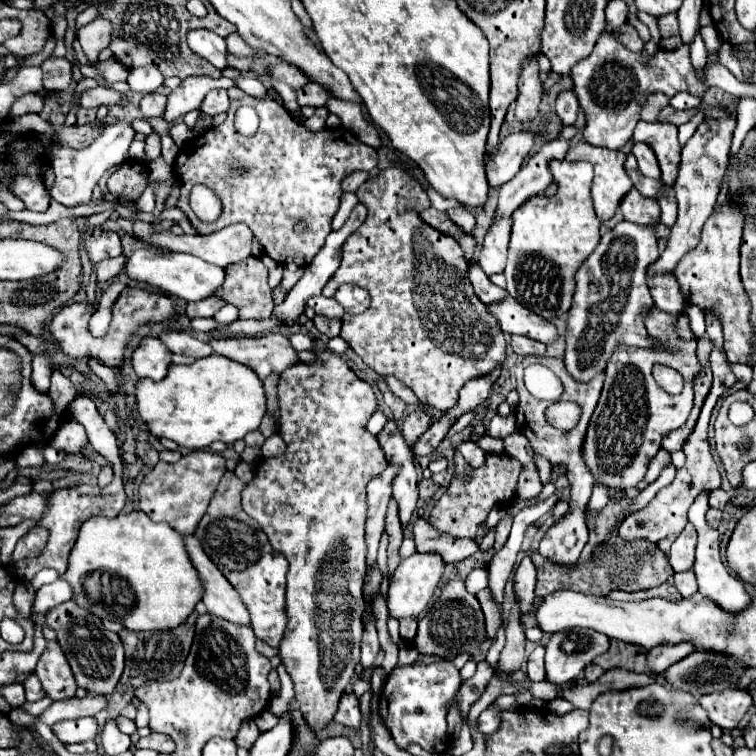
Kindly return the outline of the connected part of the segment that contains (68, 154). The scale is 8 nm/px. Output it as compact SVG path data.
M119 121L115 125L107 125L105 131L85 149L71 149L71 147L61 147L61 145L51 145L49 161L55 167L55 185L51 189L51 197L65 207L77 207L81 203L91 203L93 187L101 179L101 175L107 169L111 169L111 167L129 159L129 145L133 141L133 135L135 135L133 127L129 123Z

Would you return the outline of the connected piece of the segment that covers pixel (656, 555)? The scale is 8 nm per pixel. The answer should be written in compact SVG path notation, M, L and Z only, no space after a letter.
M621 537L611 538L595 547L591 559L577 567L557 567L543 559L537 551L531 551L531 559L537 567L537 597L545 597L559 589L573 589L579 593L603 593L607 595L611 589L625 589L625 591L641 591L651 589L667 581L673 575L667 555L657 547L657 543L649 543L647 539L623 541Z

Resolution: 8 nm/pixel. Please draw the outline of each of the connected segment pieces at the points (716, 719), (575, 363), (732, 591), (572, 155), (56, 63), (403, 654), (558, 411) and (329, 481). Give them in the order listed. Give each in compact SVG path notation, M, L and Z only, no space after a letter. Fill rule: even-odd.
M721 691L709 693L699 699L701 707L709 713L709 721L721 729L735 729L743 723L747 711L753 707L753 699L747 691Z
M619 221L607 231L597 249L583 261L575 275L575 293L567 311L565 367L579 383L589 383L605 371L605 365L619 345L653 347L645 331L645 315L653 307L645 271L659 259L657 225L637 225Z
M701 491L697 495L697 499L693 501L691 509L689 509L689 523L699 533L699 543L697 543L697 553L695 553L695 565L693 565L693 571L695 571L697 583L699 583L699 593L703 597L711 599L723 611L727 611L727 613L739 613L739 611L745 611L751 605L751 597L745 591L743 583L735 575L731 575L727 571L727 567L723 565L723 561L721 561L721 555L719 555L719 533L717 533L717 529L707 527L707 523L705 523L707 501L709 501L709 491Z
M579 141L567 151L567 159L571 161L589 161L595 169L595 179L591 185L591 197L601 221L613 217L619 207L619 199L633 187L631 179L627 177L623 163L625 153L619 149L595 147L587 141Z
M49 57L41 65L43 87L47 91L65 91L71 85L71 63L65 57Z
M406 647L405 649L399 649L398 663L400 665L413 664L417 661L419 652L415 647Z
M557 401L547 409L547 419L549 419L549 424L553 425L553 427L569 431L579 421L579 405Z
M329 351L317 353L317 361L315 363L297 363L297 367L289 367L287 371L283 371L283 375L279 377L279 385L277 385L277 395L279 395L279 407L281 407L281 417L279 417L279 435L283 437L283 441L287 443L287 455L279 457L279 459L261 459L257 463L257 473L255 479L251 483L247 483L247 487L243 489L243 509L249 517L253 517L261 529L267 533L271 547L285 555L289 561L289 571L287 571L287 615L289 615L289 625L285 631L285 637L281 641L279 647L279 657L285 663L293 685L295 685L295 703L299 707L299 711L303 713L307 725L313 731L321 731L325 729L331 721L333 715L337 711L337 703L343 695L343 691L347 689L353 673L355 673L355 665L359 663L359 653L361 653L361 637L363 637L363 621L361 621L361 613L365 609L365 599L363 599L363 575L365 575L365 539L363 539L363 527L365 527L365 487L367 483L381 475L383 469L387 467L385 455L375 439L375 435L365 431L365 423L367 419L373 415L377 403L375 403L375 395L369 387L369 383L357 379L357 375L347 367L347 363Z

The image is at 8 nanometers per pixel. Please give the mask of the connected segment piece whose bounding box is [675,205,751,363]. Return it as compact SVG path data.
M723 205L717 213L713 213L703 225L701 243L679 261L677 281L681 285L681 293L685 303L697 305L705 313L713 313L723 327L725 335L725 353L731 363L747 363L747 351L751 351L751 325L747 323L747 315L751 305L747 303L747 293L741 281L740 247L743 235L743 215L735 211L735 207Z

